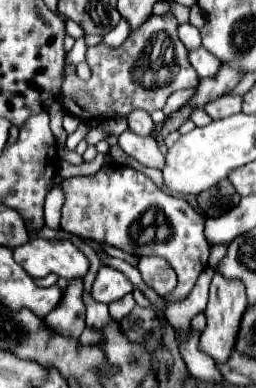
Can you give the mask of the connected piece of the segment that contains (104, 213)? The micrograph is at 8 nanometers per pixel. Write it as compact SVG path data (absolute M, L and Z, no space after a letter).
M109 164L93 176L67 178L61 184L65 204L61 210L61 230L89 238L93 242L107 242L135 256L163 256L177 272L177 287L166 301L183 300L195 286L199 274L207 266L209 244L203 236L205 218L193 210L185 200L173 198L151 182L143 172L121 164Z

